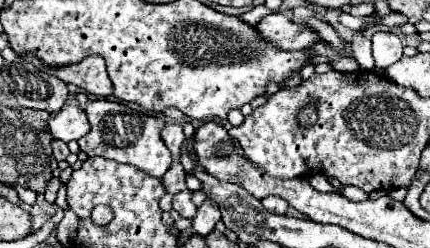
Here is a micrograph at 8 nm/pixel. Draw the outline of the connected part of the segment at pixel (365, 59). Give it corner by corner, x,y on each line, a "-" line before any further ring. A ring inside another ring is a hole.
363,30
354,34
354,38
352,38
352,50
354,50
354,58
358,60
360,68
364,68
364,70
372,70
374,68
370,38
364,34

